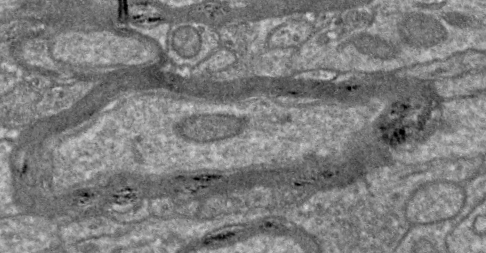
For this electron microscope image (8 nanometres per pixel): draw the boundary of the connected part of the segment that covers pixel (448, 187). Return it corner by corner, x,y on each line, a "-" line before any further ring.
434,182
420,187
408,200
405,215
411,225
430,224
455,217
465,202
461,184

